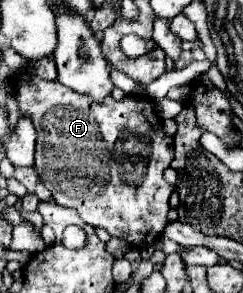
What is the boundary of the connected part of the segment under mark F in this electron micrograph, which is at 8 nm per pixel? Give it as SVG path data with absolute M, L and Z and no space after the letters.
M22 74L16 86L20 114L28 114L38 132L34 168L56 204L78 210L90 226L104 228L110 236L124 238L130 246L148 248L154 244L168 224L168 198L174 192L174 186L164 180L164 170L174 158L174 138L164 132L154 100L148 98L146 102L136 96L114 100L108 96L102 102L94 102L88 96L64 88L58 80L48 82L28 74Z

